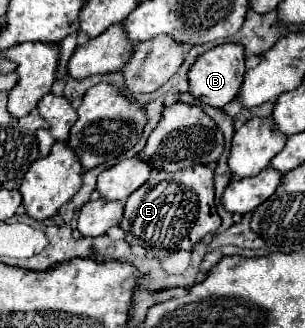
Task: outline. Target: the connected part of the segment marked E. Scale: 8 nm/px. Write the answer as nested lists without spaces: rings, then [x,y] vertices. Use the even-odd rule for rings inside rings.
[[[197,166],[197,168],[185,168],[181,172],[151,172],[151,178],[137,188],[125,204],[123,220],[119,224],[125,230],[125,240],[129,246],[141,246],[147,250],[153,250],[157,258],[165,258],[177,250],[191,250],[193,244],[203,240],[203,236],[215,232],[221,226],[221,218],[215,210],[213,202],[213,170],[207,166]]]

